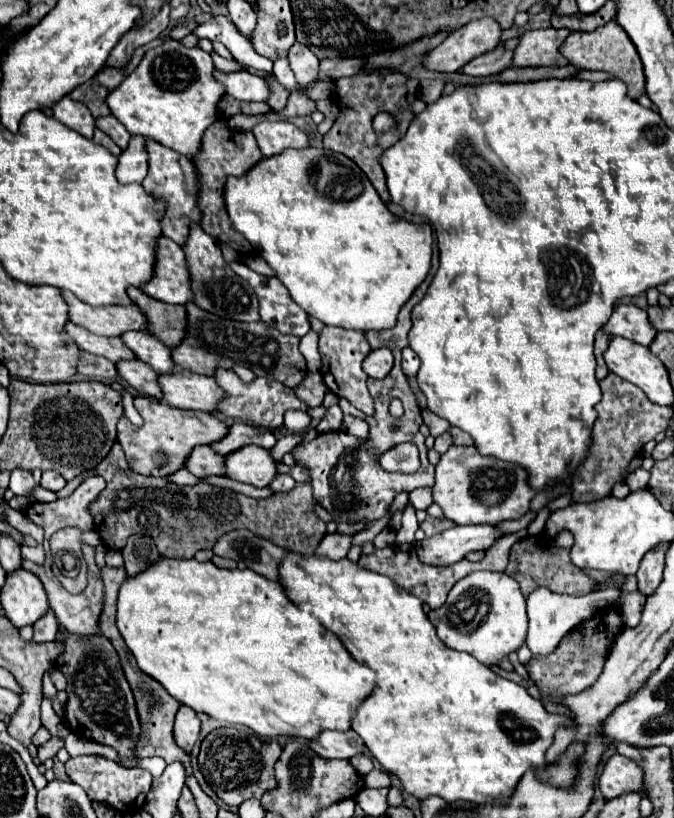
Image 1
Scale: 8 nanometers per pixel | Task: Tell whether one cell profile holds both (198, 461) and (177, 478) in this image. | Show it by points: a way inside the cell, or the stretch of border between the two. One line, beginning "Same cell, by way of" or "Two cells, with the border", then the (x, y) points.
Two cells, with the border (185, 468), (190, 473), (192, 473), (192, 475), (195, 475), (199, 480)

